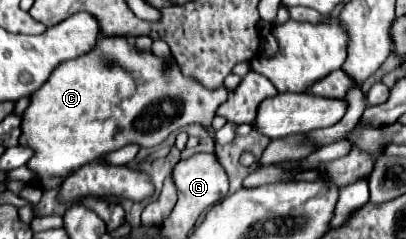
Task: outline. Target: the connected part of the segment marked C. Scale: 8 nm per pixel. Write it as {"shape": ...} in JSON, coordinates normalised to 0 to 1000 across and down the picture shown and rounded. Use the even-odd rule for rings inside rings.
{"shape":[[[254,155],[219,222],[209,222],[209,238],[190,238],[185,255],[160,255],[155,272],[145,272],[145,280],[126,305],[121,339],[116,339],[101,372],[91,372],[91,389],[76,397],[76,439],[71,439],[67,464],[57,473],[57,515],[52,515],[57,556],[52,556],[52,582],[47,582],[47,590],[52,590],[52,607],[86,623],[81,665],[67,682],[71,707],[81,707],[81,715],[96,724],[96,749],[91,749],[86,766],[101,757],[101,782],[106,782],[106,791],[131,791],[131,782],[150,774],[155,749],[160,749],[175,715],[190,715],[195,699],[204,699],[209,682],[234,674],[239,657],[254,657],[254,649],[264,649],[264,640],[273,640],[273,632],[288,632],[288,623],[298,623],[298,615],[308,615],[308,607],[318,607],[318,598],[342,607],[347,623],[382,615],[382,607],[392,607],[397,590],[406,590],[426,548],[436,548],[436,540],[446,540],[446,531],[461,531],[461,523],[470,523],[470,515],[500,523],[500,531],[510,540],[515,573],[520,573],[525,598],[530,598],[530,540],[520,531],[520,506],[525,506],[525,490],[530,490],[534,448],[559,423],[559,389],[564,389],[564,381],[554,372],[552,356],[534,364],[534,372],[505,372],[505,364],[500,364],[490,339],[480,339],[475,322],[451,314],[446,289],[441,289],[441,272],[436,272],[431,255],[421,264],[421,280],[406,280],[406,247],[377,230],[372,213],[357,222],[357,213],[333,205],[333,188],[323,188],[308,155]]]}

